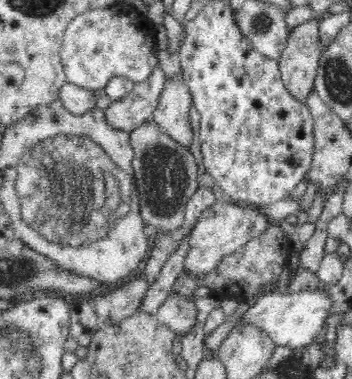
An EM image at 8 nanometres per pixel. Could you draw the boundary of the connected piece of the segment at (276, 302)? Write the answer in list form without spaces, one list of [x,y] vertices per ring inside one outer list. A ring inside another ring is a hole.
[[[323,290],[304,292],[277,292],[261,294],[255,305],[244,314],[237,326],[257,326],[261,328],[276,346],[286,346],[290,350],[303,350],[322,332],[332,308],[331,298]]]

